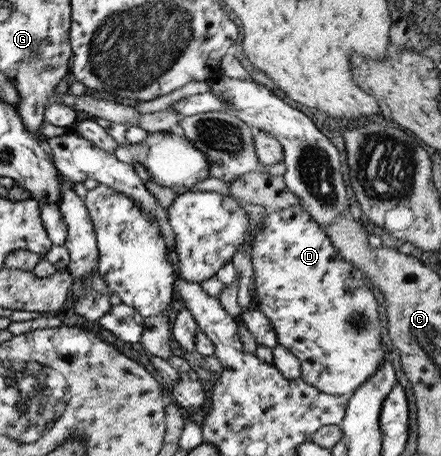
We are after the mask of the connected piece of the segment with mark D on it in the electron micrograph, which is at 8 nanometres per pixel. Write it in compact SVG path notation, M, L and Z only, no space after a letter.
M300 205L293 207L285 207L285 209L277 209L268 212L263 219L263 229L261 233L254 237L252 241L251 251L249 251L251 266L253 267L254 290L255 296L252 301L252 307L259 310L270 322L271 329L275 331L275 339L277 345L288 349L300 363L300 378L321 393L337 396L350 396L355 389L359 387L368 377L377 369L380 361L387 356L387 352L380 342L379 337L379 319L377 318L377 302L371 294L371 285L352 263L345 261L338 256L335 247L331 245L330 239L326 236L325 231L320 228L308 215Z

